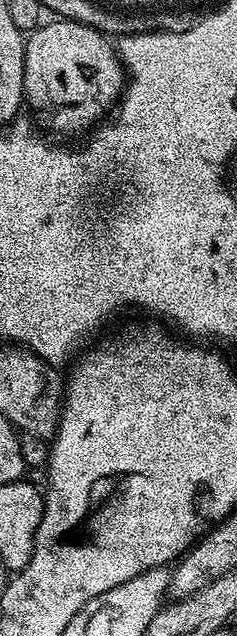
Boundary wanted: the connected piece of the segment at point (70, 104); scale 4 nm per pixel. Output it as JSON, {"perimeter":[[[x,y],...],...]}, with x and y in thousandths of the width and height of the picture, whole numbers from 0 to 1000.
{"perimeter":[[[283,31],[194,38],[194,44],[160,44],[114,55],[101,153],[114,165],[152,171],[148,190],[190,206],[350,212],[502,162],[532,134],[532,112],[494,74],[456,66],[468,64],[418,47]]]}

